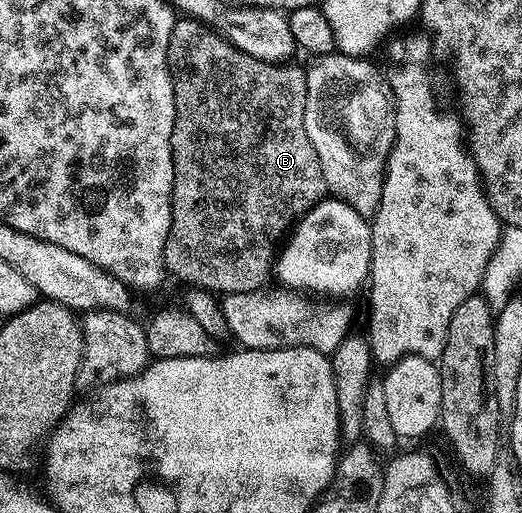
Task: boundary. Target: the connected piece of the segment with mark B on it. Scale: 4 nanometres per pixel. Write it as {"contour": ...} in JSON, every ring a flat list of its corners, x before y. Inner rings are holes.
{"contour":[[193,19,175,20,174,30,168,39,168,67,170,68,170,78,172,79,172,91,174,92,174,122,172,123,172,167,174,168,174,182,172,183,172,195,170,196,170,238,164,243,164,263,166,273,169,276,180,277,191,286,198,286,202,289,211,291,215,295,225,295,227,293,247,293,248,291,259,291,267,284,266,281,276,269,276,258,280,252,280,246,284,238,291,232,292,226,301,221,303,215,312,207,316,207,327,196,328,190,324,171,320,167,320,159,316,155,316,147,308,139,308,131,304,127,304,103,306,102,306,69,303,66,294,65,295,63,275,63,273,61,261,61,244,51,240,51,233,43,227,41,225,36,217,28,203,25,201,21]]}

